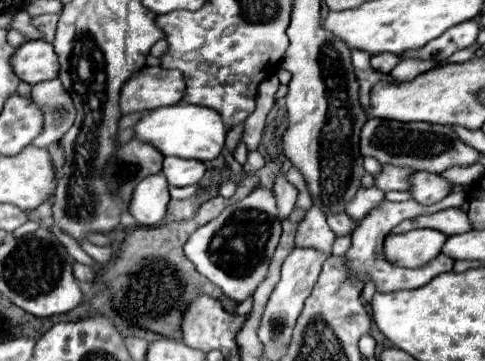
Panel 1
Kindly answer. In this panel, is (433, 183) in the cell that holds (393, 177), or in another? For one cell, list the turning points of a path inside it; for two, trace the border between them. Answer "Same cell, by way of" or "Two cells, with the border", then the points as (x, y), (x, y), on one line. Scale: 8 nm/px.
Two cells, with the border (406, 193), (407, 189), (409, 189), (409, 185), (411, 184), (410, 177), (413, 174), (413, 172)

